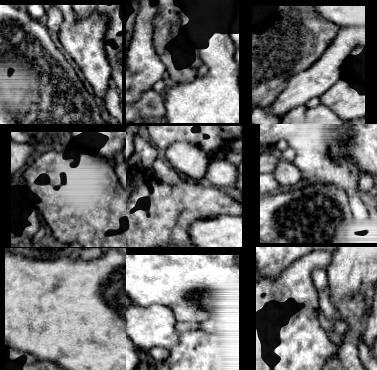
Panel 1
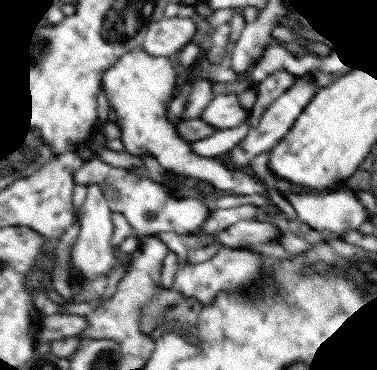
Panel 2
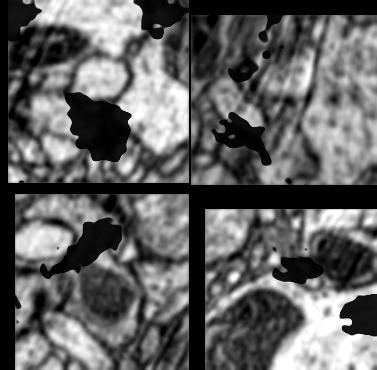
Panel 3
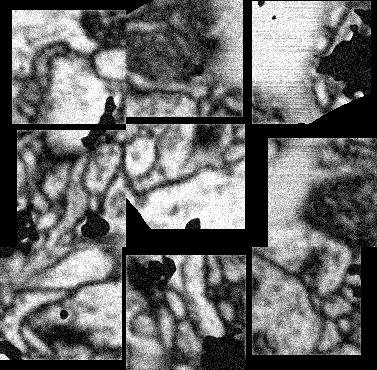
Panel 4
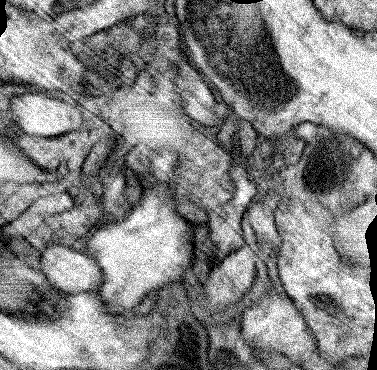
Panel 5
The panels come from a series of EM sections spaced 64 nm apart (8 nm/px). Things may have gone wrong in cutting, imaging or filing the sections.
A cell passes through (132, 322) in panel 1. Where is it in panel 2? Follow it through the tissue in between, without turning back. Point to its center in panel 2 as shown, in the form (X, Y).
(163, 38)

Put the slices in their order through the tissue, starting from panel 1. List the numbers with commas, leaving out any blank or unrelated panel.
1, 3, 5, 4, 2

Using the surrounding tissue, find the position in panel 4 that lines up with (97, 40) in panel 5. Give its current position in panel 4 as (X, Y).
(339, 6)

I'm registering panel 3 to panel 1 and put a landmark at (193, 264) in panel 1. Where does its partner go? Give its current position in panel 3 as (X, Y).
(54, 4)

